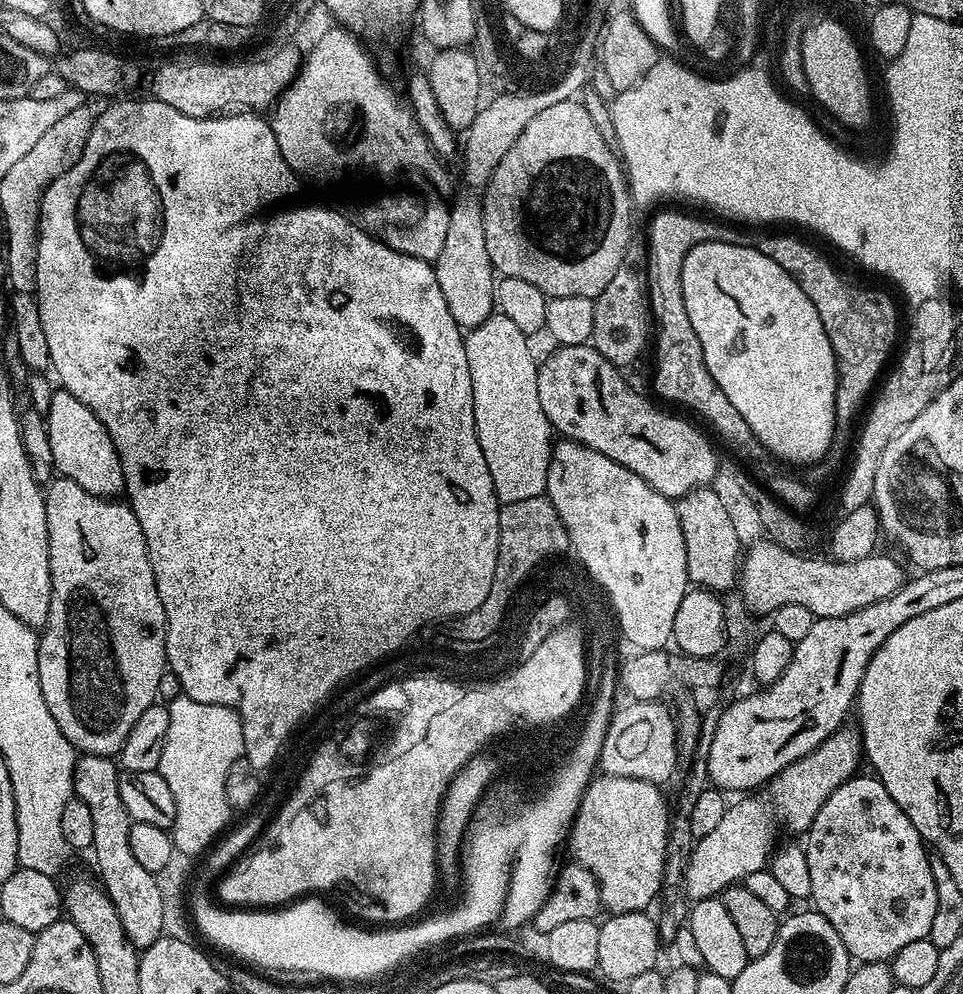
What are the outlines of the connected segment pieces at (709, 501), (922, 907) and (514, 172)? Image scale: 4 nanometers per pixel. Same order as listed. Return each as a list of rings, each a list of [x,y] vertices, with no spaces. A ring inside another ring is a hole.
[[[715,487],[697,488],[675,501],[682,538],[686,542],[686,570],[689,585],[706,588],[709,592],[725,594],[737,587],[742,567],[742,544],[732,525],[732,516]]]
[[[857,774],[850,777],[842,786],[838,786],[838,790],[834,790],[834,794],[830,794],[830,798],[826,798],[822,810],[818,810],[814,822],[808,827],[806,833],[808,841],[803,841],[802,847],[806,854],[806,866],[810,866],[810,890],[812,891],[810,900],[811,903],[816,903],[813,904],[815,911],[821,912],[826,922],[834,926],[834,930],[838,930],[838,938],[842,938],[842,946],[846,946],[848,955],[853,961],[879,964],[891,961],[892,957],[898,954],[898,950],[902,950],[902,946],[910,946],[910,942],[928,939],[930,925],[934,923],[934,910],[938,910],[938,890],[934,890],[934,874],[930,870],[928,861],[929,849],[918,834],[918,830],[914,830],[914,822],[910,822],[902,806],[898,806],[898,802],[890,798],[890,790],[886,790],[886,786],[882,786],[882,782],[876,779],[875,775],[867,775]]]
[[[579,99],[546,106],[506,150],[498,170],[483,189],[486,254],[501,277],[522,278],[538,286],[545,296],[590,296],[596,298],[610,283],[622,265],[628,244],[634,239],[632,212],[634,203],[629,191],[626,168],[621,157],[606,144],[593,119]]]

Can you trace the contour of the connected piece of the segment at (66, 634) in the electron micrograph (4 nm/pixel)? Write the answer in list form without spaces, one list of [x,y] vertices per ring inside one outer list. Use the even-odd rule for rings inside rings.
[[[56,478],[44,501],[50,534],[52,601],[48,623],[39,637],[38,682],[42,682],[42,698],[46,698],[46,710],[50,710],[58,730],[66,734],[73,748],[89,756],[112,758],[142,714],[157,703],[156,695],[168,668],[166,610],[162,610],[162,598],[158,598],[142,526],[131,506],[116,498],[90,494],[78,482],[63,478]],[[80,684],[92,684],[92,696],[96,699],[92,704],[92,721],[85,726],[84,733],[80,733]]]

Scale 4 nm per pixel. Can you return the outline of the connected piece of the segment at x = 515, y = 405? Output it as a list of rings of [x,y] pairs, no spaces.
[[[498,310],[493,311],[477,328],[467,329],[464,337],[466,363],[470,365],[470,382],[474,390],[474,426],[478,446],[482,446],[482,454],[494,482],[494,494],[501,504],[522,502],[525,498],[542,496],[548,491],[546,474],[552,457],[554,429],[542,410],[542,402],[538,402],[538,360],[532,357],[528,344],[530,337]]]

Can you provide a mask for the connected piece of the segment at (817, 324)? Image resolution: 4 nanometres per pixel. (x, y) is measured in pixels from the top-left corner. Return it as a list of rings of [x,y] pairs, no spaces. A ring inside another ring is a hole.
[[[707,240],[690,250],[686,254],[686,262],[682,268],[682,296],[686,298],[686,314],[690,317],[690,322],[694,322],[694,334],[698,334],[698,342],[702,346],[702,358],[706,362],[706,370],[710,370],[710,378],[714,378],[716,385],[730,398],[730,402],[746,418],[746,426],[758,438],[758,442],[764,448],[768,448],[772,455],[781,462],[787,462],[792,466],[804,464],[811,466],[819,461],[823,461],[829,454],[828,447],[832,444],[832,438],[836,433],[836,358],[834,350],[830,344],[830,338],[826,336],[825,327],[818,316],[814,303],[810,302],[806,294],[803,293],[799,282],[794,279],[778,262],[774,262],[772,256],[762,254],[751,243],[740,244],[740,242],[722,242],[721,240]]]

